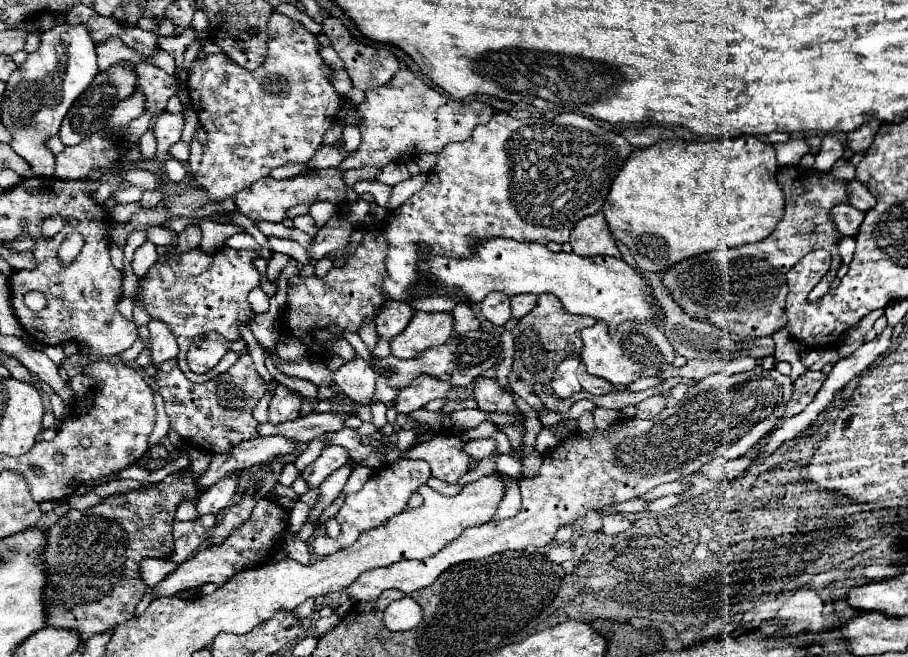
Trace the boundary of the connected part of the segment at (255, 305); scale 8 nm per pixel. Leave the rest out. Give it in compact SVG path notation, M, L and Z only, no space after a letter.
M256 287L250 292L248 302L251 309L257 313L265 313L269 309L269 297L260 287Z

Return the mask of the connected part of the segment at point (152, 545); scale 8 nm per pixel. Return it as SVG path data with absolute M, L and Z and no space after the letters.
M171 473L163 481L153 483L149 487L141 487L131 493L111 495L101 505L91 507L87 511L69 509L55 525L45 531L47 543L43 553L45 567L45 625L57 629L77 631L81 641L91 639L97 633L103 633L115 625L125 623L133 617L135 605L145 595L147 585L139 575L139 559L143 557L161 557L167 559L173 553L173 515L183 499L193 499L197 495L197 487L193 475L187 473L183 477Z

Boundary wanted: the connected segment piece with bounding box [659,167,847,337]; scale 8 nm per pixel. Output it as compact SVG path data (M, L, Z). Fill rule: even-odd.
M781 167L777 173L777 181L785 193L785 211L781 223L775 225L775 231L769 237L751 245L695 255L659 273L673 301L689 317L707 321L727 333L743 337L773 335L785 323L781 317L787 295L785 275L799 259L815 249L829 251L833 261L831 269L819 281L819 285L813 287L807 301L813 303L829 291L829 283L833 281L841 265L841 257L835 245L841 233L833 227L833 221L829 219L829 207L847 201L845 181L835 181L827 173L803 167Z

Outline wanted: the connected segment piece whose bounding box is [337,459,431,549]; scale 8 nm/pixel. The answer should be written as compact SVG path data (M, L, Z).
M395 461L391 465L385 465L377 471L373 471L373 475L369 477L369 481L363 485L361 491L351 493L345 497L345 503L341 505L339 513L337 513L337 521L341 523L341 533L337 537L341 549L349 547L349 543L355 543L359 539L359 529L373 529L383 525L383 521L387 521L389 517L393 517L393 513L401 513L403 507L407 505L409 497L413 491L417 491L417 487L421 483L425 483L431 477L431 469L429 463L425 461Z

